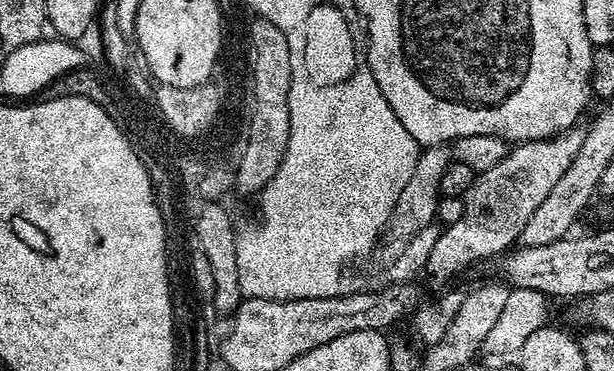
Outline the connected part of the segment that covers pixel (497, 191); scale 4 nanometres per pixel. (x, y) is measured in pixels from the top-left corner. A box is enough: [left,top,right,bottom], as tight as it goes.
[426,129,584,279]

